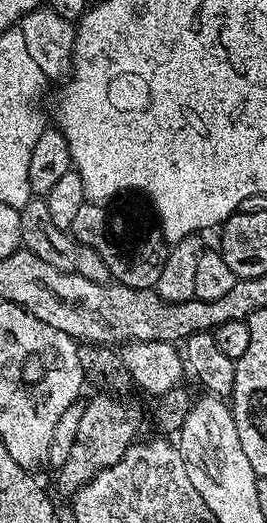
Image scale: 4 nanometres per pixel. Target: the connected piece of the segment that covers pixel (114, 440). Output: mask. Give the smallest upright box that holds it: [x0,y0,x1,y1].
[56,392,141,496]

